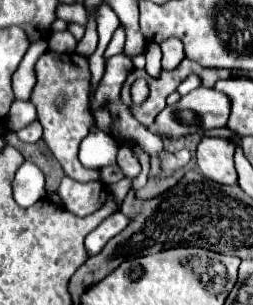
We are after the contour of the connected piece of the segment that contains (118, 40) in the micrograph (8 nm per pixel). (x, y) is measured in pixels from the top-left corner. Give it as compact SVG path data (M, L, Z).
M123 25L115 31L115 35L113 35L113 39L111 39L111 45L107 47L107 51L105 51L105 57L113 57L113 55L117 55L117 53L123 53L123 45L125 45L125 29L123 29Z

